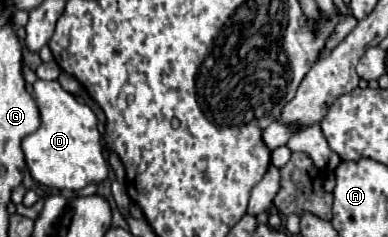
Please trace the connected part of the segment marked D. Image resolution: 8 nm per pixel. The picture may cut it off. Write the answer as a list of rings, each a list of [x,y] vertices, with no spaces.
[[[37,79],[33,91],[41,115],[41,127],[27,135],[21,145],[31,177],[41,185],[59,191],[79,191],[89,183],[103,181],[107,177],[107,163],[103,159],[95,113],[85,103],[79,103],[71,93],[67,93],[57,81]]]

